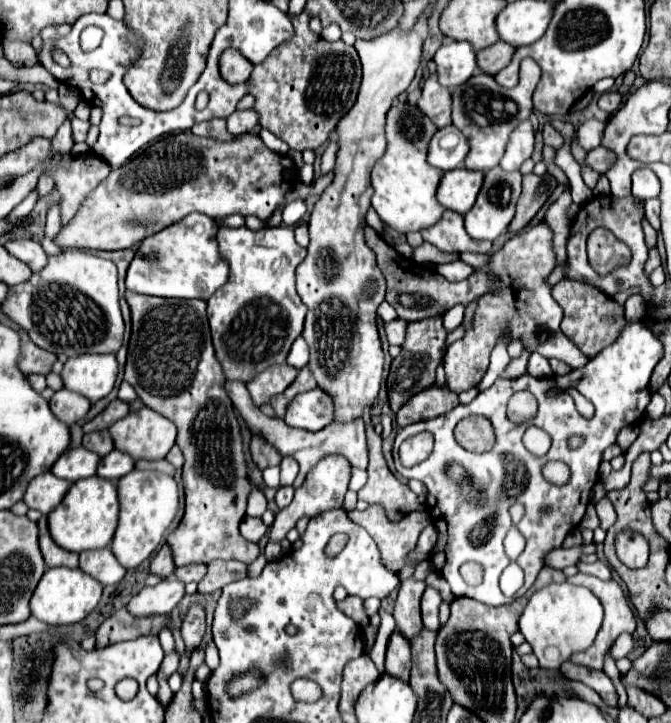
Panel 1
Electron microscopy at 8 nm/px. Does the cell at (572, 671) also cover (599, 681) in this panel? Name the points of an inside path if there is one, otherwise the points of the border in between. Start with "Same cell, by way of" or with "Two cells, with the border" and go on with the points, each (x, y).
Same cell, by way of (586, 679)

